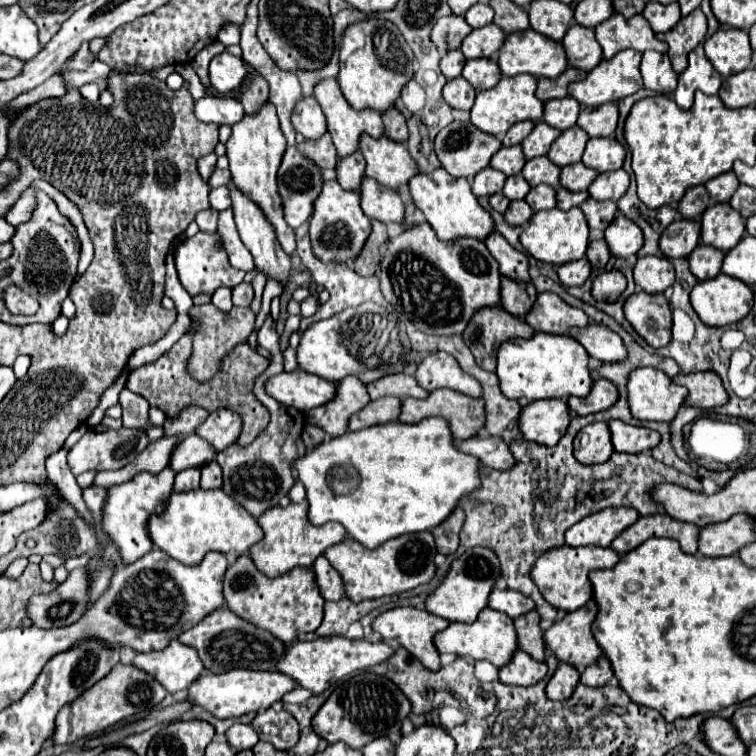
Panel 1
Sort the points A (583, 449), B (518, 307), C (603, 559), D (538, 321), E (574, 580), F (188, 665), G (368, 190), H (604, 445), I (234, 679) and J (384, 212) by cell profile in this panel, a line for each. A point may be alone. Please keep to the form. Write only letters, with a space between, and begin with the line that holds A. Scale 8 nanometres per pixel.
A H
B
C E
D
F
G J
I

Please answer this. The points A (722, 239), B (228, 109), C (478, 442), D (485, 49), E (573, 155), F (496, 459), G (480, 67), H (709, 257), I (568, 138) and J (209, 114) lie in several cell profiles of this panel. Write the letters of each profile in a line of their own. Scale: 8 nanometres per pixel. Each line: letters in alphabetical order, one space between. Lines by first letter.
A
B J
C F
D
E I
G
H

